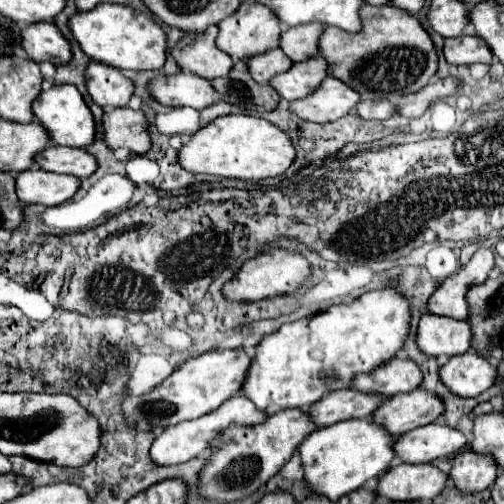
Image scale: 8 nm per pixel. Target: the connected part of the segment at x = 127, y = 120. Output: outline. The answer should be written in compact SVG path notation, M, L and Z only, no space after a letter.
M112 108L102 116L104 142L112 150L128 148L134 154L144 154L150 150L150 134L146 128L144 114L130 108Z

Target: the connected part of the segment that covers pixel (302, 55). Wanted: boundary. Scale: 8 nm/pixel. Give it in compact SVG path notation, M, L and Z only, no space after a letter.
M302 24L294 28L284 28L280 34L280 50L292 62L304 62L306 58L318 56L318 34L324 30L322 24Z

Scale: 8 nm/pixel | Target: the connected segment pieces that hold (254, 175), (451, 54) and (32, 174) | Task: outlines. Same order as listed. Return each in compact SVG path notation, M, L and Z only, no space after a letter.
M220 116L208 122L204 128L194 132L190 140L178 150L178 162L188 172L202 172L222 178L238 178L238 180L262 180L282 174L294 160L294 146L290 146L290 138L286 138L286 132L278 130L264 118L256 116Z
M456 36L444 40L444 58L448 64L490 64L490 48L482 38L474 36Z
M24 170L16 176L16 196L20 198L20 202L24 204L42 204L42 206L58 206L68 202L76 190L80 188L80 180L78 178L70 178L68 174L46 174L44 170Z

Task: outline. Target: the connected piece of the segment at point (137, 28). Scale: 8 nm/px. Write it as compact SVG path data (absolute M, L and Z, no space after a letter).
M100 2L88 12L76 12L68 24L74 40L90 60L120 70L160 70L166 62L166 34L144 12L136 12L120 4Z

